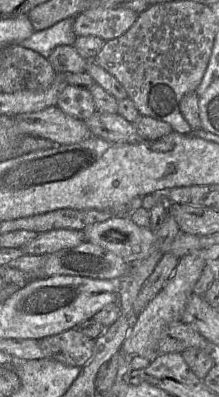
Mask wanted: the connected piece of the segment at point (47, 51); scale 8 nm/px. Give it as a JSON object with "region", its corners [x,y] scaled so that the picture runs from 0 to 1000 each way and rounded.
{"region":[[[342,45],[288,48],[215,73],[160,78],[142,93],[82,113],[219,146],[260,116],[342,108],[356,93],[333,73],[338,50]]]}

